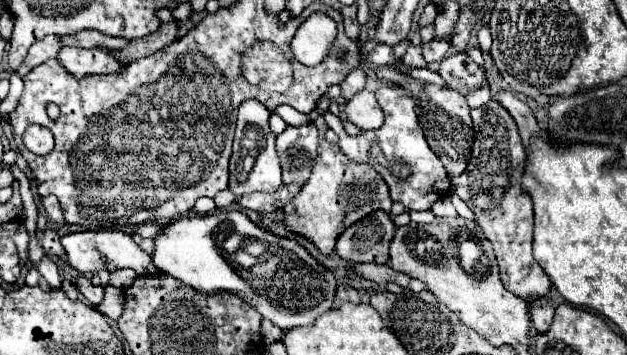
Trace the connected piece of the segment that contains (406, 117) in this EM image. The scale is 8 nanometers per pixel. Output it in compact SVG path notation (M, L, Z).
M385 85L385 87L379 87L375 91L375 95L377 95L377 101L379 101L379 105L381 105L381 109L385 113L385 123L377 131L361 131L359 135L351 137L351 135L345 133L343 123L339 117L328 111L323 114L323 118L328 127L337 133L337 137L339 137L339 149L351 161L365 163L369 143L371 141L379 141L379 145L381 145L383 155L385 155L387 161L407 163L411 167L411 175L405 181L401 181L399 177L395 177L387 167L381 167L377 163L373 163L373 167L377 169L377 173L381 173L381 177L389 185L389 191L391 191L391 199L393 201L403 203L407 209L417 209L417 211L431 209L435 201L439 201L441 197L445 197L449 193L451 181L449 181L449 175L447 175L443 163L429 149L429 145L427 145L427 141L423 137L423 129L421 129L419 119L417 119L417 113L415 113L415 101L413 101L411 93L405 87L401 87L401 85Z

